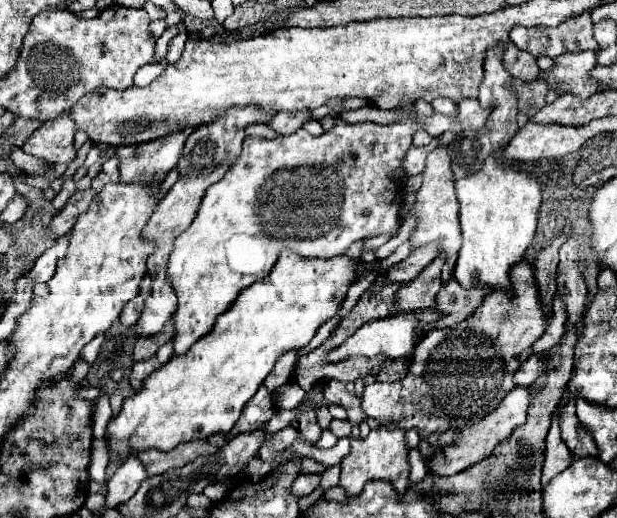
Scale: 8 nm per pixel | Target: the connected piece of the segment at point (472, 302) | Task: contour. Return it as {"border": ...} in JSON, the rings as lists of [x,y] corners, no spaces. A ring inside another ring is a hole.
{"border":[[[451,278],[441,288],[441,294],[437,294],[437,304],[435,304],[435,306],[441,306],[441,310],[445,310],[445,318],[433,328],[457,326],[457,322],[473,314],[473,310],[483,302],[483,298],[489,292],[491,290],[485,288],[485,284],[473,284],[469,290],[465,290],[461,284],[457,284],[455,278]]]}

